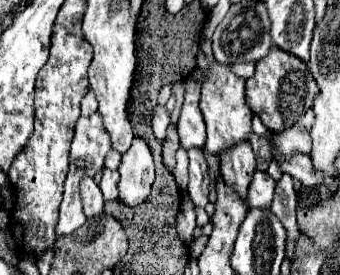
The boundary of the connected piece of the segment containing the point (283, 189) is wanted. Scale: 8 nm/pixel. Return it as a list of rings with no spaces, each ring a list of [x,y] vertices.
[[[282,175],[282,179],[276,185],[274,201],[272,201],[272,211],[278,215],[282,221],[288,241],[286,241],[286,255],[294,259],[294,241],[298,239],[298,223],[296,223],[296,207],[298,207],[298,195],[292,187],[292,177]]]

